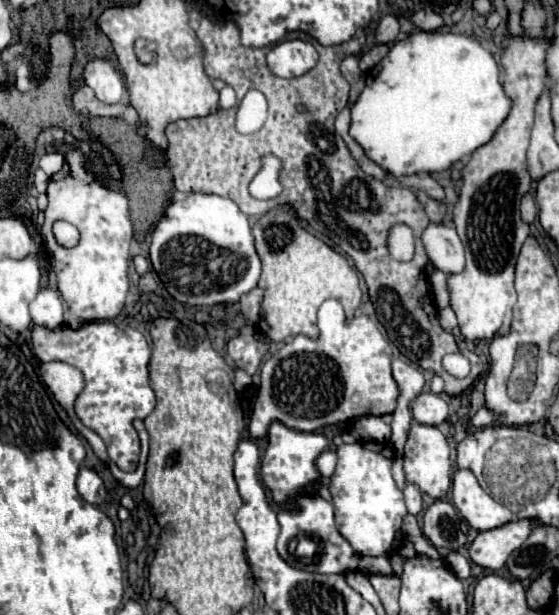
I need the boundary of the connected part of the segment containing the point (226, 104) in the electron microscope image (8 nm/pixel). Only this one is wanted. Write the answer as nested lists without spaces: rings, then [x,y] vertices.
[[[225,86],[221,92],[219,92],[219,106],[221,108],[233,108],[237,104],[237,98],[235,98],[235,92],[231,86]]]

